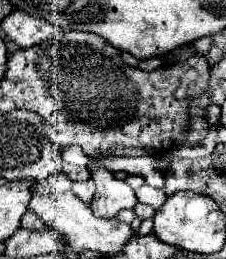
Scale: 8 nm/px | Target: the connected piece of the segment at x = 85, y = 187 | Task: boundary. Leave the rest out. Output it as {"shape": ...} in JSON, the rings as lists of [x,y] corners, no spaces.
{"shape":[[[89,179],[89,181],[81,181],[81,183],[75,183],[75,193],[77,197],[83,201],[83,203],[91,203],[91,197],[95,195],[95,183]]]}

